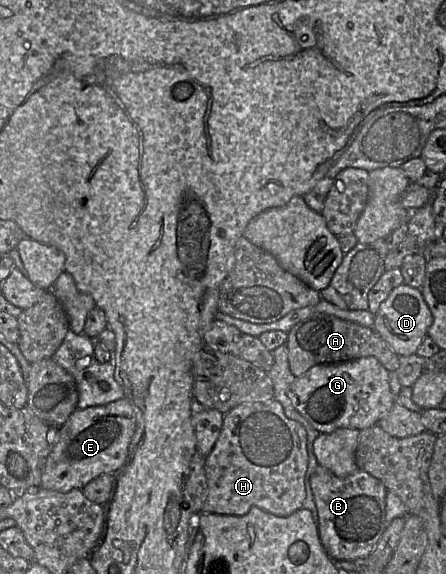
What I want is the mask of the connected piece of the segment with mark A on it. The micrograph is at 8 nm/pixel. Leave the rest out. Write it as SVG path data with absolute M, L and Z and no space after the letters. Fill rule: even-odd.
M318 313L295 324L288 332L288 364L291 373L300 377L319 364L339 364L361 357L375 357L389 372L399 368L399 355L374 330L336 316Z

